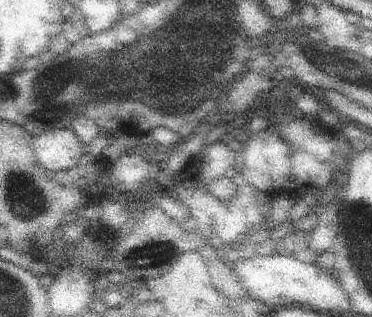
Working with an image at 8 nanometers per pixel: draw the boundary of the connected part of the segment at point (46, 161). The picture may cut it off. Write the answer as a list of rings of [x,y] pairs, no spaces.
[[[71,128],[49,129],[34,137],[36,160],[48,171],[70,170],[87,151]]]

